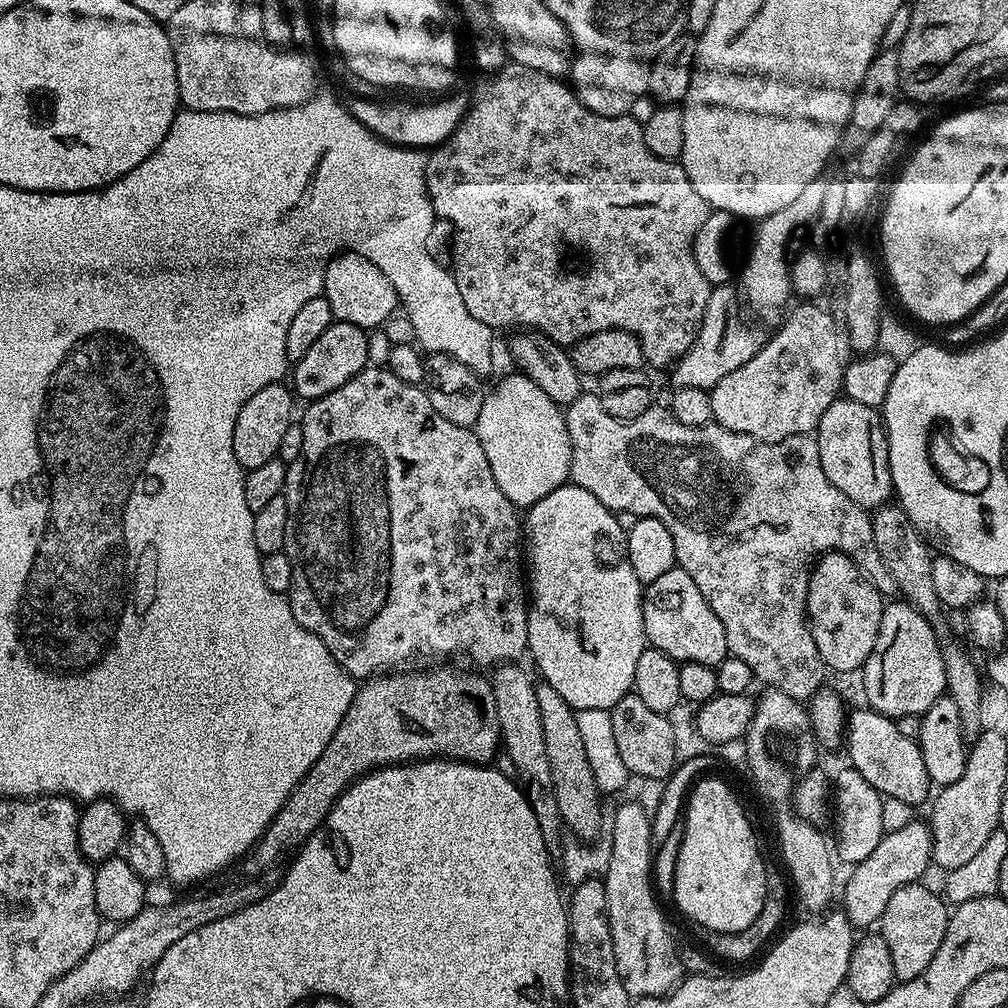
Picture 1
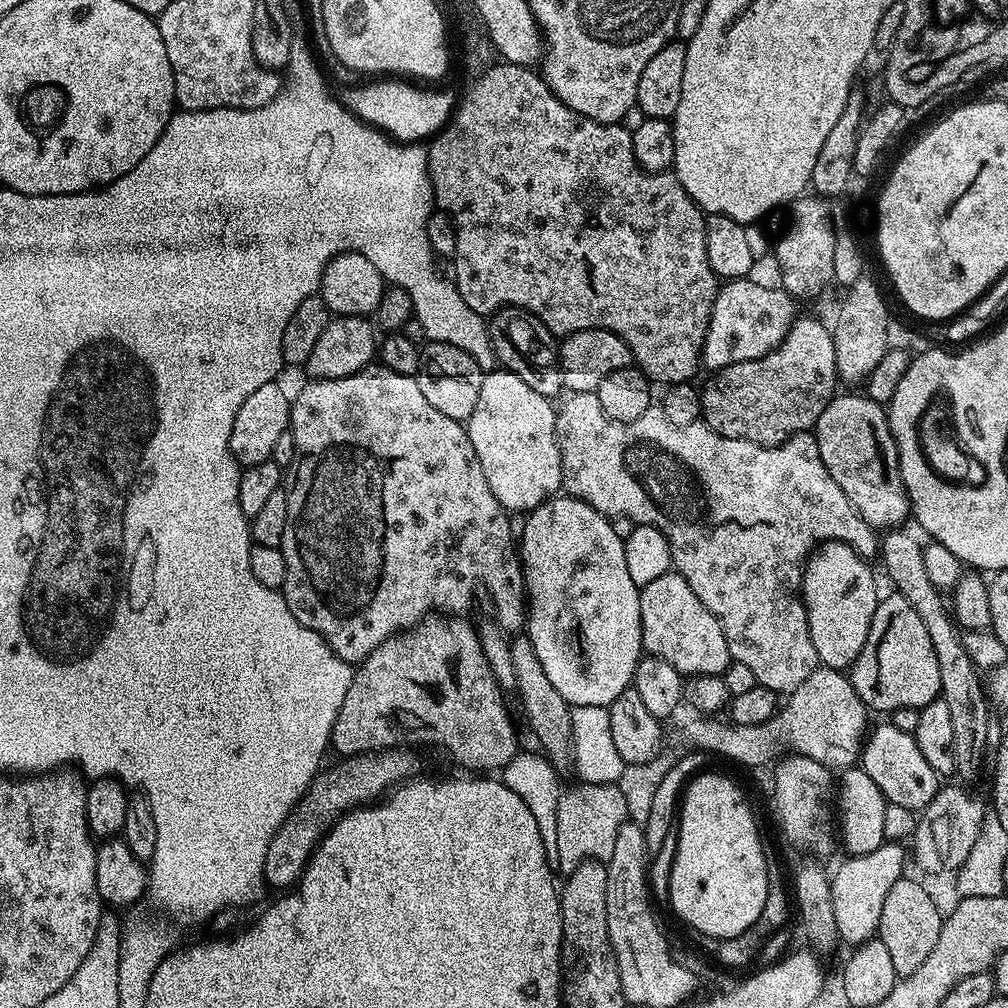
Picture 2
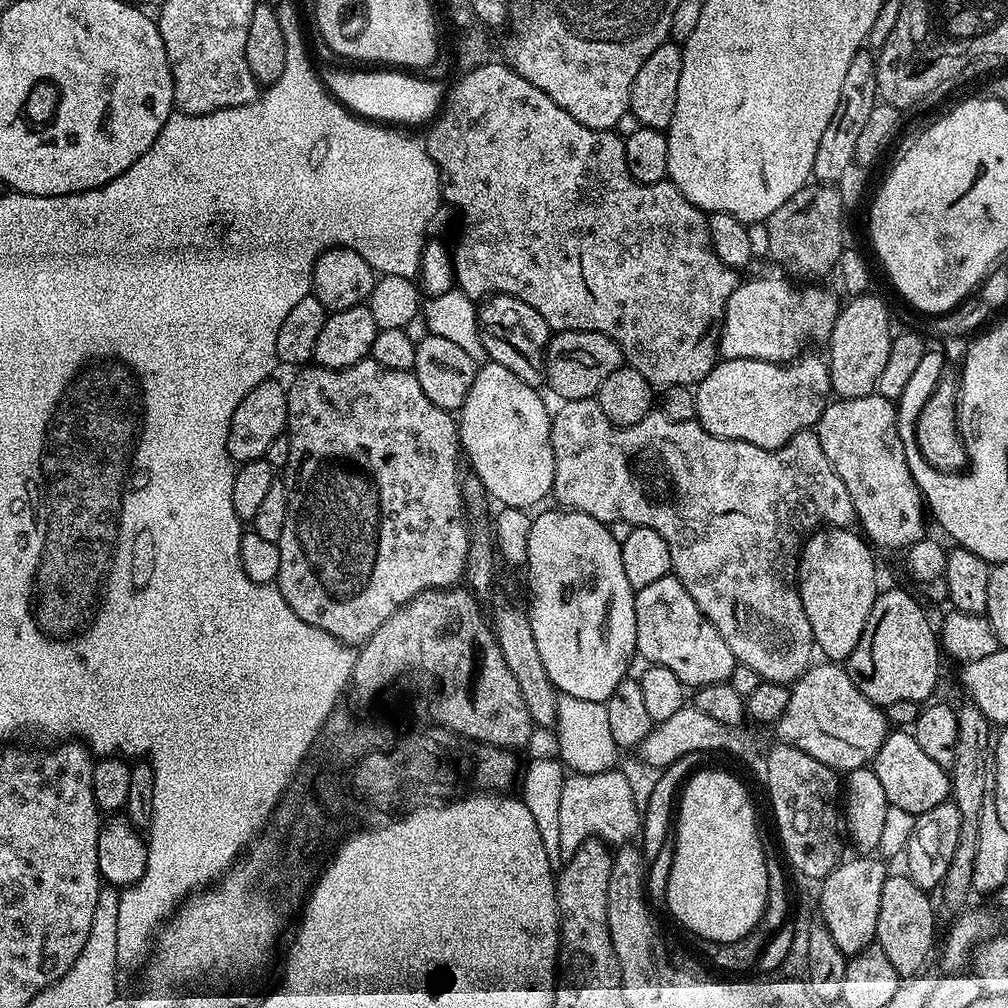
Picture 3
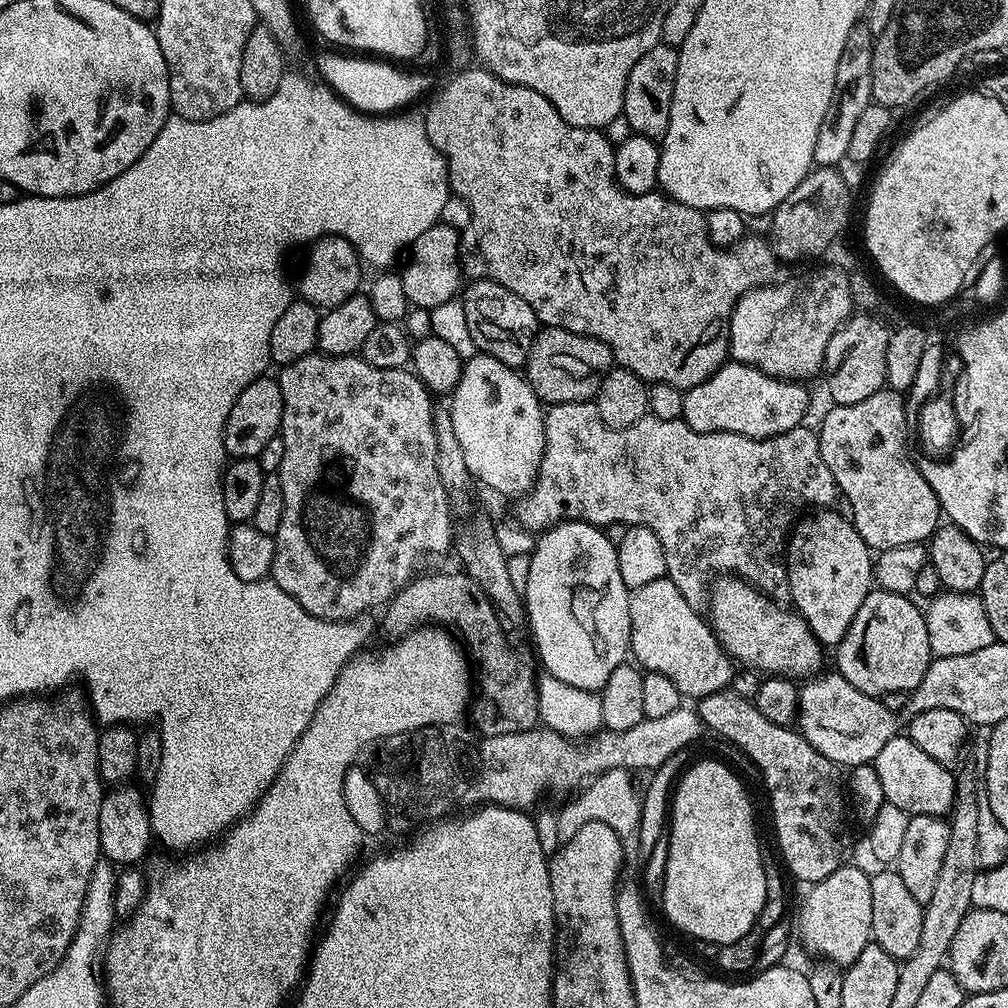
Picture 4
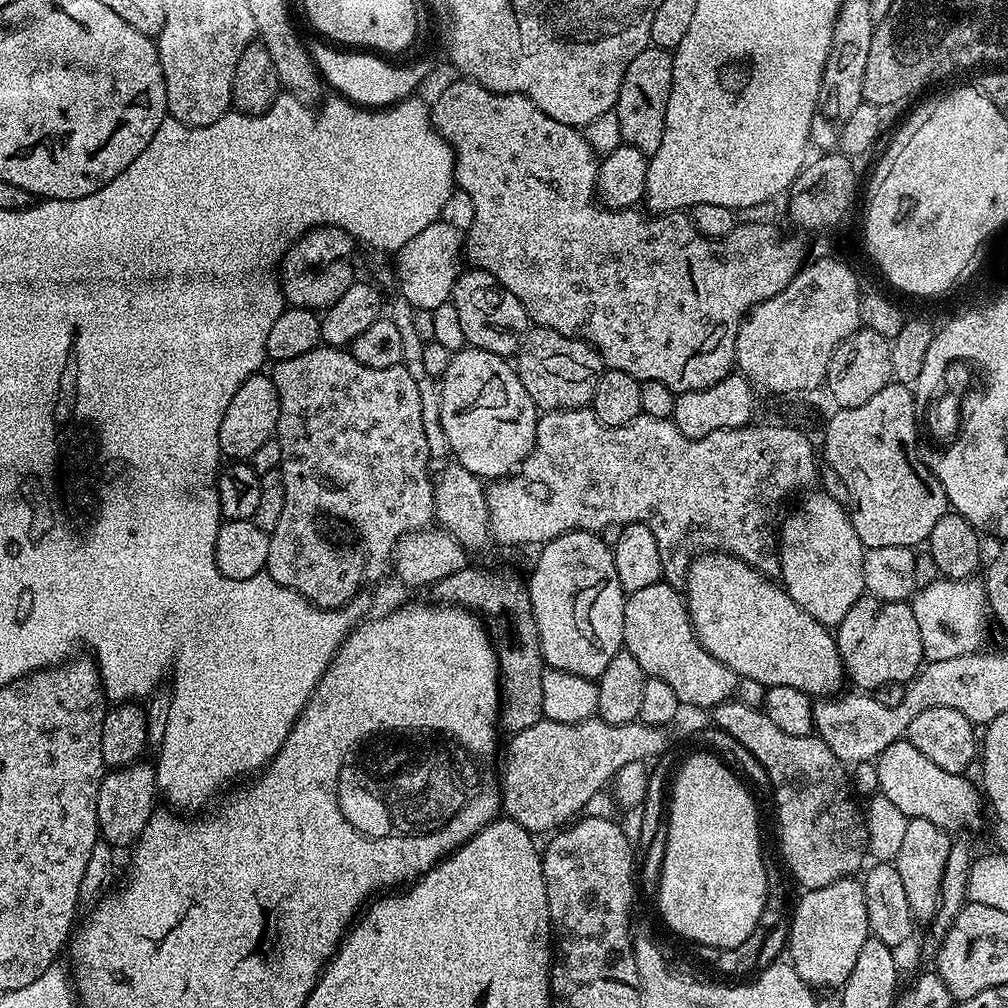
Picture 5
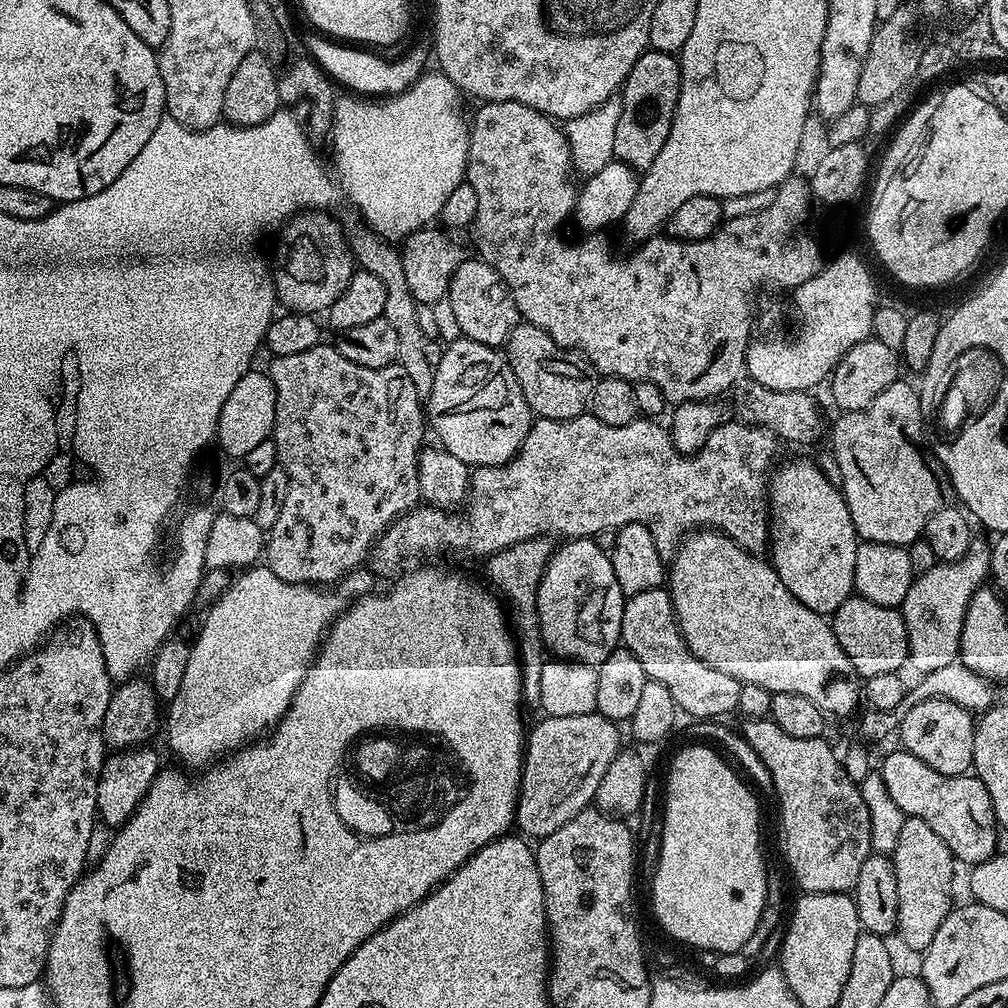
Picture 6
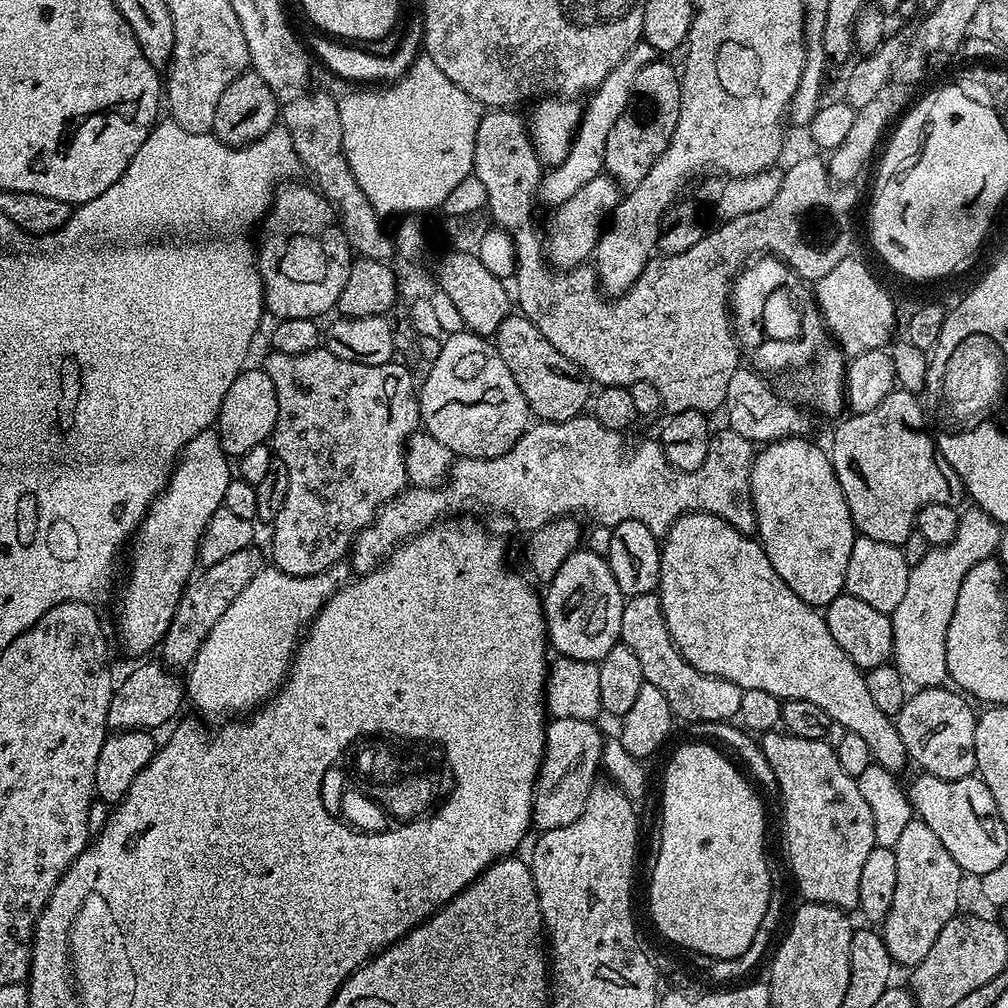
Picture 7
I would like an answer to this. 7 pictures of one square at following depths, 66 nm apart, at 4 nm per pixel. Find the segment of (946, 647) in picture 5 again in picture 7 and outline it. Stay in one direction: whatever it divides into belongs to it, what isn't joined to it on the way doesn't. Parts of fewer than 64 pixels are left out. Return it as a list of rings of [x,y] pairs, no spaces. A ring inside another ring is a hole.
[[[975,506],[960,512],[958,530],[948,544],[935,545],[908,571],[905,597],[890,614],[894,630],[892,662],[905,678],[916,688],[939,687],[948,675],[946,666],[946,632],[953,617],[958,590],[962,580],[978,562],[997,555],[1000,547],[1002,525]]]

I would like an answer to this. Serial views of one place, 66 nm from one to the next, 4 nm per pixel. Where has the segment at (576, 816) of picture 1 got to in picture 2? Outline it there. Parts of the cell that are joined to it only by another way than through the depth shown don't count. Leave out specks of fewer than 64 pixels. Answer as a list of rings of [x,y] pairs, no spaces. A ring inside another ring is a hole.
[[[520,634],[510,643],[509,652],[517,675],[515,695],[520,695],[520,704],[524,707],[524,716],[528,719],[528,728],[536,735],[540,743],[539,751],[547,757],[557,772],[564,774],[573,767],[572,759],[572,708],[554,690],[550,678],[546,678],[546,670],[542,670],[542,662],[538,662],[538,654],[534,654],[534,646],[528,641],[527,635]]]

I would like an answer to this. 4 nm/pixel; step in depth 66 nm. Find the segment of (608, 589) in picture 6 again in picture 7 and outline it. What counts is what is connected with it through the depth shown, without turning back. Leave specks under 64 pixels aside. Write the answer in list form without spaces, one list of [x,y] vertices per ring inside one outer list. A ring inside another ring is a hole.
[[[578,550],[574,554],[570,554],[570,558],[566,558],[566,562],[562,562],[562,566],[558,570],[558,574],[554,574],[552,580],[547,581],[545,591],[542,596],[542,603],[544,606],[544,622],[546,625],[546,640],[549,645],[552,644],[557,649],[555,650],[559,655],[569,656],[570,658],[578,658],[579,660],[595,660],[599,662],[609,650],[619,641],[620,627],[622,626],[622,610],[624,609],[625,596],[622,590],[618,590],[618,582],[614,582],[614,574],[610,570],[607,559],[603,555],[600,556],[596,552],[584,552],[585,550]]]

